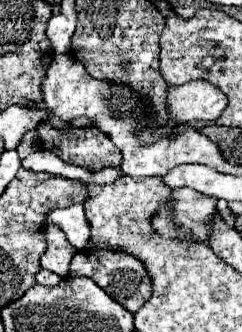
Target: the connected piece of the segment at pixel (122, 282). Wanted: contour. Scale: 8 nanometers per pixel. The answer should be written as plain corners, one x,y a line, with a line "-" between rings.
81,250
75,254
75,258
71,260
71,270
69,270
71,278
77,276
87,276
91,278
97,286
101,286
113,300
117,300
121,306
125,306
131,314
135,314
151,296
151,278
145,272
145,266
137,260
131,258
125,252
119,250

